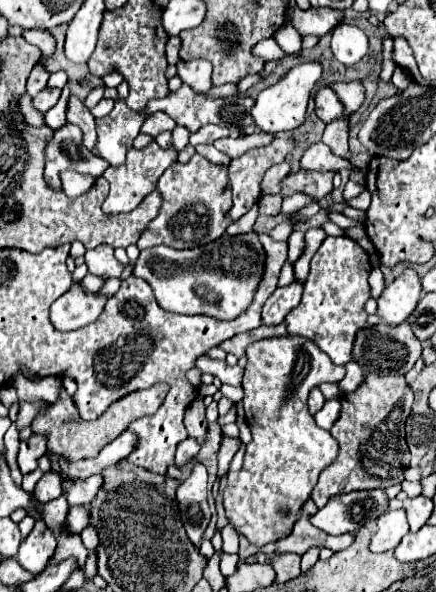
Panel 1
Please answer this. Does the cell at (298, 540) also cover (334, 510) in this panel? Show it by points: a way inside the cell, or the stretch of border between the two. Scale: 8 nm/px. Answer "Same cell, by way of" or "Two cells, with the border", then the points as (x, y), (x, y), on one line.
Two cells, with the border (319, 509), (314, 516), (309, 517), (309, 521), (316, 528), (323, 530), (326, 534), (333, 535), (345, 534), (346, 532), (355, 533)

